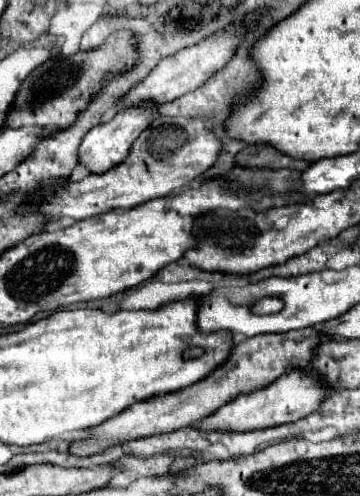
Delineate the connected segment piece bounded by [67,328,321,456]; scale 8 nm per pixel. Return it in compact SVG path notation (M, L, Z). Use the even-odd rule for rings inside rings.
M301 328L301 330L281 332L281 334L261 334L261 336L245 338L243 342L233 346L227 362L221 364L217 370L213 370L209 376L201 378L199 382L183 390L161 394L145 402L133 404L127 410L123 410L121 414L109 418L107 422L95 428L87 428L87 436L81 440L73 440L67 446L67 452L75 456L91 456L111 446L139 440L143 436L153 436L153 434L163 434L163 432L171 432L177 428L193 426L199 420L203 420L205 416L213 414L219 406L223 406L237 394L247 392L247 390L257 390L259 386L267 386L269 382L285 374L291 366L297 366L297 362L305 360L305 366L307 366L313 354L313 346L317 346L319 342L321 338L315 328Z

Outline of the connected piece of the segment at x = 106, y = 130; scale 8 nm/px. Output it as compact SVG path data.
M135 106L133 110L129 108L129 110L117 112L109 122L97 124L93 130L87 132L87 136L83 138L83 142L79 146L79 162L81 162L81 166L85 166L91 174L103 174L109 168L117 166L119 162L123 162L127 158L129 146L151 124L151 120L153 120L153 108Z

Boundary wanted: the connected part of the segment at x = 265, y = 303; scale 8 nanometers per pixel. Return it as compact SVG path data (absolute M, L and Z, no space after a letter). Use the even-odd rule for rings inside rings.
M261 298L255 306L253 312L255 314L275 314L283 308L283 302L279 298Z

